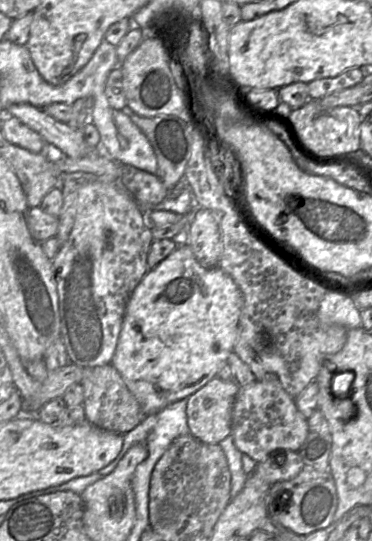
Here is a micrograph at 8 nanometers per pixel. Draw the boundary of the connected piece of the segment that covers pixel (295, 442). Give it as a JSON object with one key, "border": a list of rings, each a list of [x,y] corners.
{"border":[[[265,377],[239,387],[232,411],[232,432],[234,445],[241,453],[260,463],[277,450],[298,452],[309,431],[307,419],[298,411],[295,399],[283,389],[277,377]]]}

